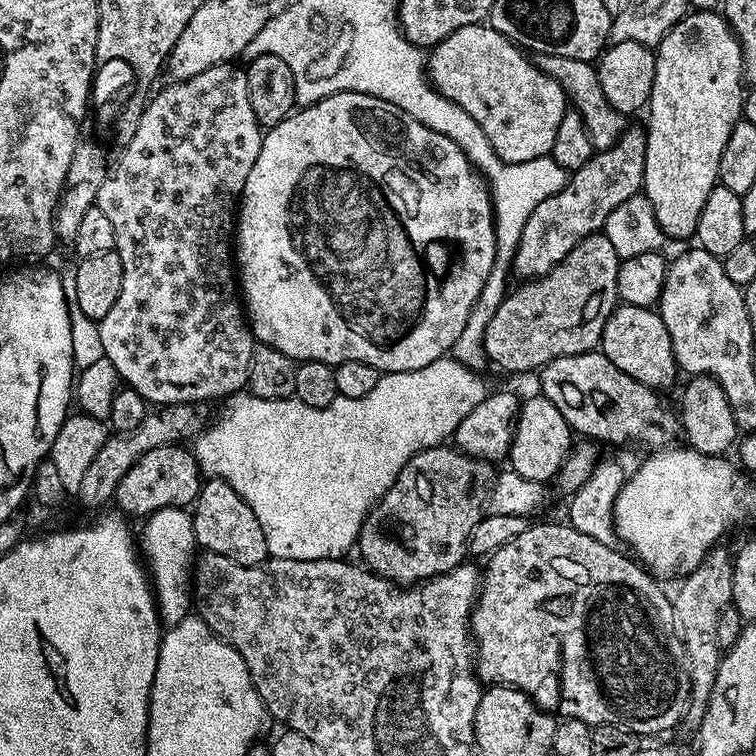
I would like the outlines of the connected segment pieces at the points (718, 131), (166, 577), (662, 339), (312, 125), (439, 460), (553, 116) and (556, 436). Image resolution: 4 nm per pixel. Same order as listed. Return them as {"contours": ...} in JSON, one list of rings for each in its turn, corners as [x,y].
{"contours":[[[[689,11],[662,38],[662,42],[655,49],[656,73],[654,74],[652,96],[646,105],[648,124],[646,123],[646,170],[644,171],[643,195],[648,197],[650,206],[654,206],[654,218],[658,218],[658,226],[664,231],[665,237],[684,240],[695,237],[698,226],[698,214],[702,214],[702,206],[706,206],[706,198],[710,198],[710,190],[718,183],[718,162],[722,158],[722,150],[726,146],[726,138],[730,138],[730,130],[742,119],[744,98],[742,95],[742,77],[744,74],[744,60],[740,56],[740,42],[736,38],[728,21],[719,11],[702,12]]],[[[163,508],[153,516],[147,517],[143,524],[142,556],[150,573],[150,583],[154,589],[160,619],[165,625],[171,626],[182,622],[182,618],[189,616],[194,608],[192,574],[198,555],[198,545],[194,534],[192,512],[183,508]]],[[[617,303],[602,330],[599,351],[603,352],[606,358],[610,358],[610,362],[614,362],[614,366],[618,366],[622,374],[630,374],[630,378],[653,390],[670,387],[676,376],[678,377],[666,322],[662,322],[659,311],[650,308]]],[[[333,92],[317,104],[310,104],[293,111],[292,115],[263,133],[260,153],[246,178],[244,194],[238,205],[238,223],[234,228],[234,260],[238,265],[238,284],[242,289],[242,303],[246,309],[248,323],[253,337],[259,343],[274,346],[274,350],[282,350],[282,354],[297,362],[317,360],[333,366],[342,362],[370,362],[370,366],[374,366],[382,374],[422,370],[430,366],[430,362],[443,360],[451,353],[452,347],[458,342],[458,334],[462,334],[462,329],[466,326],[466,318],[470,318],[470,310],[474,302],[478,302],[478,294],[482,294],[482,286],[486,278],[490,278],[490,270],[496,261],[496,220],[492,216],[492,194],[488,185],[484,183],[484,177],[473,168],[464,151],[446,134],[438,134],[422,126],[422,122],[414,122],[414,118],[410,118],[406,110],[398,110],[394,102],[386,102],[382,98],[374,98],[370,94],[361,92]]],[[[455,446],[427,448],[419,452],[414,458],[410,458],[410,462],[406,462],[406,466],[402,466],[402,474],[398,474],[398,478],[390,486],[390,490],[386,490],[386,494],[369,510],[368,517],[362,522],[358,553],[360,552],[361,558],[359,557],[359,559],[366,565],[368,571],[375,572],[376,575],[391,580],[393,584],[411,586],[435,576],[441,576],[442,573],[454,570],[458,565],[465,563],[466,557],[469,555],[468,539],[470,538],[470,530],[474,530],[474,526],[479,522],[481,516],[485,515],[488,496],[492,492],[492,486],[495,484],[498,475],[497,469],[492,468],[495,467],[489,461],[468,456]]],[[[484,22],[454,30],[426,56],[432,87],[450,102],[458,102],[482,126],[490,146],[506,162],[530,162],[530,158],[549,155],[562,114],[570,108],[562,86],[527,58],[508,37]]],[[[535,394],[520,405],[520,415],[516,417],[516,426],[512,434],[512,449],[508,451],[507,463],[511,471],[530,478],[530,482],[547,485],[548,480],[555,481],[560,467],[574,447],[572,427],[562,418],[562,410],[554,406],[543,394]]]]}

